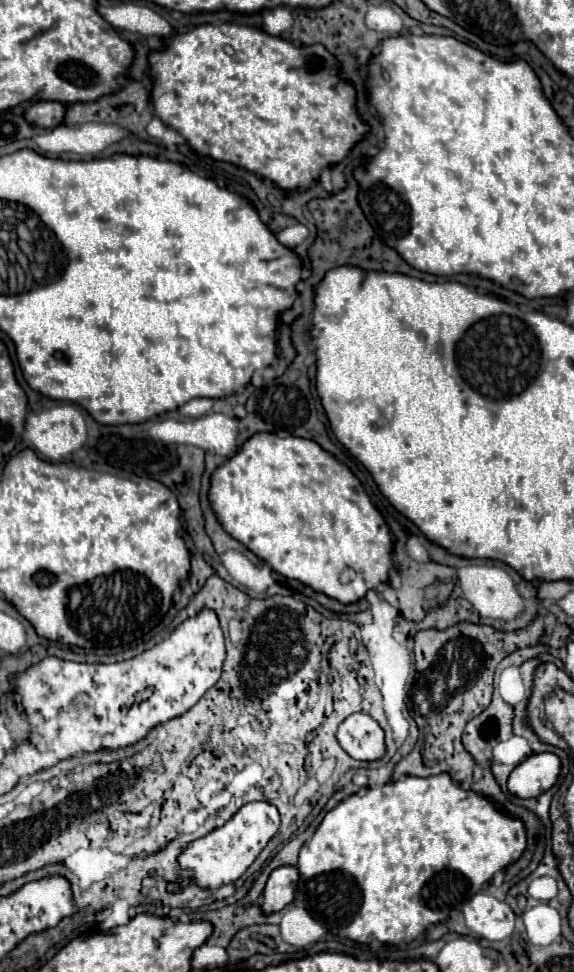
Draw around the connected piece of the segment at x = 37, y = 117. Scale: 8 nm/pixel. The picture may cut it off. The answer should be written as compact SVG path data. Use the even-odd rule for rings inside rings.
M36 101L24 111L24 119L28 119L28 123L32 123L36 127L52 129L62 123L64 109L66 107L56 101Z

